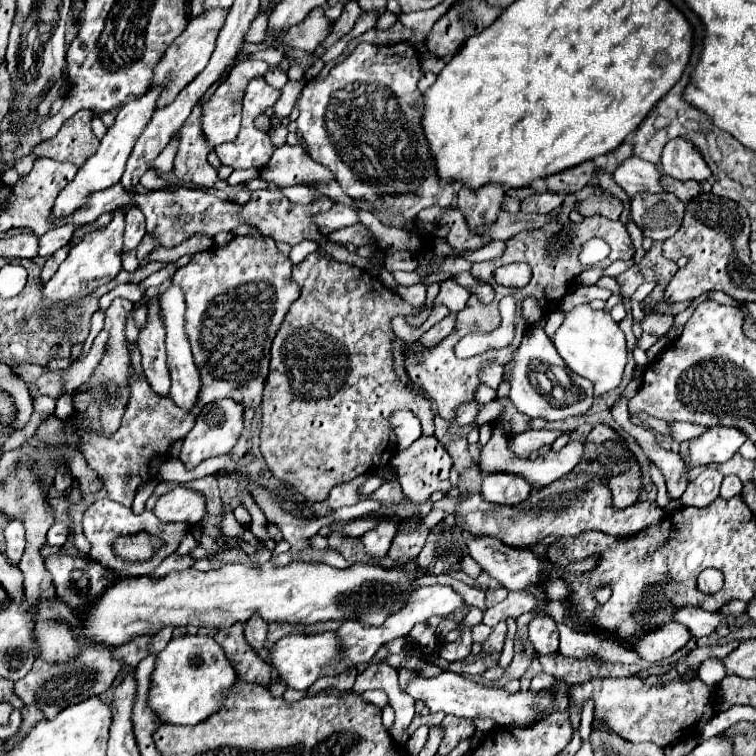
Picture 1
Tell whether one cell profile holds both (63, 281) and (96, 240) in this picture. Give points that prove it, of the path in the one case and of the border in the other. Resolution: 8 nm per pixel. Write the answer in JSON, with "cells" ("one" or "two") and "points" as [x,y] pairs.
{"cells":"one","points":[[81,259]]}

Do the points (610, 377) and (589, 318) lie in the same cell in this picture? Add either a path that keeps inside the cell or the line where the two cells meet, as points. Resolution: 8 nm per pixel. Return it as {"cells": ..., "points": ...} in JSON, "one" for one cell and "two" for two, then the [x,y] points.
{"cells":"one","points":[[603,355]]}

